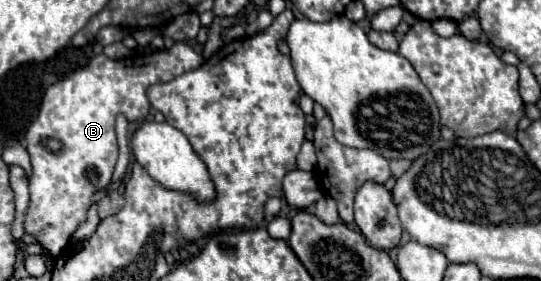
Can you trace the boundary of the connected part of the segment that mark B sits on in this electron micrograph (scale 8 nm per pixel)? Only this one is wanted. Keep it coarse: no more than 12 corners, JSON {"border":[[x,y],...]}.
{"border":[[188,44],[94,56],[26,132],[24,230],[58,256],[110,186],[114,120],[200,68]]}

